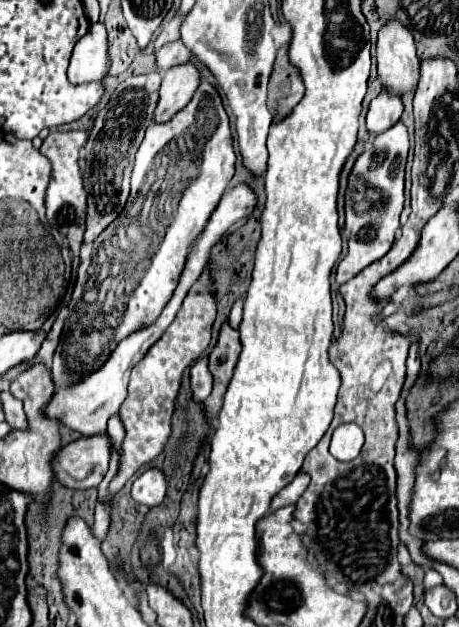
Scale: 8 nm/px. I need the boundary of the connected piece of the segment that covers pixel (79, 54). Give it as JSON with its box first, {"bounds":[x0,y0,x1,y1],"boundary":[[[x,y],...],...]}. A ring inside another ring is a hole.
{"bounds":[69,23,108,84],"boundary":[[[102,23],[91,24],[89,32],[77,42],[71,64],[69,64],[69,82],[83,84],[93,80],[103,80],[108,74],[107,31]]]}

